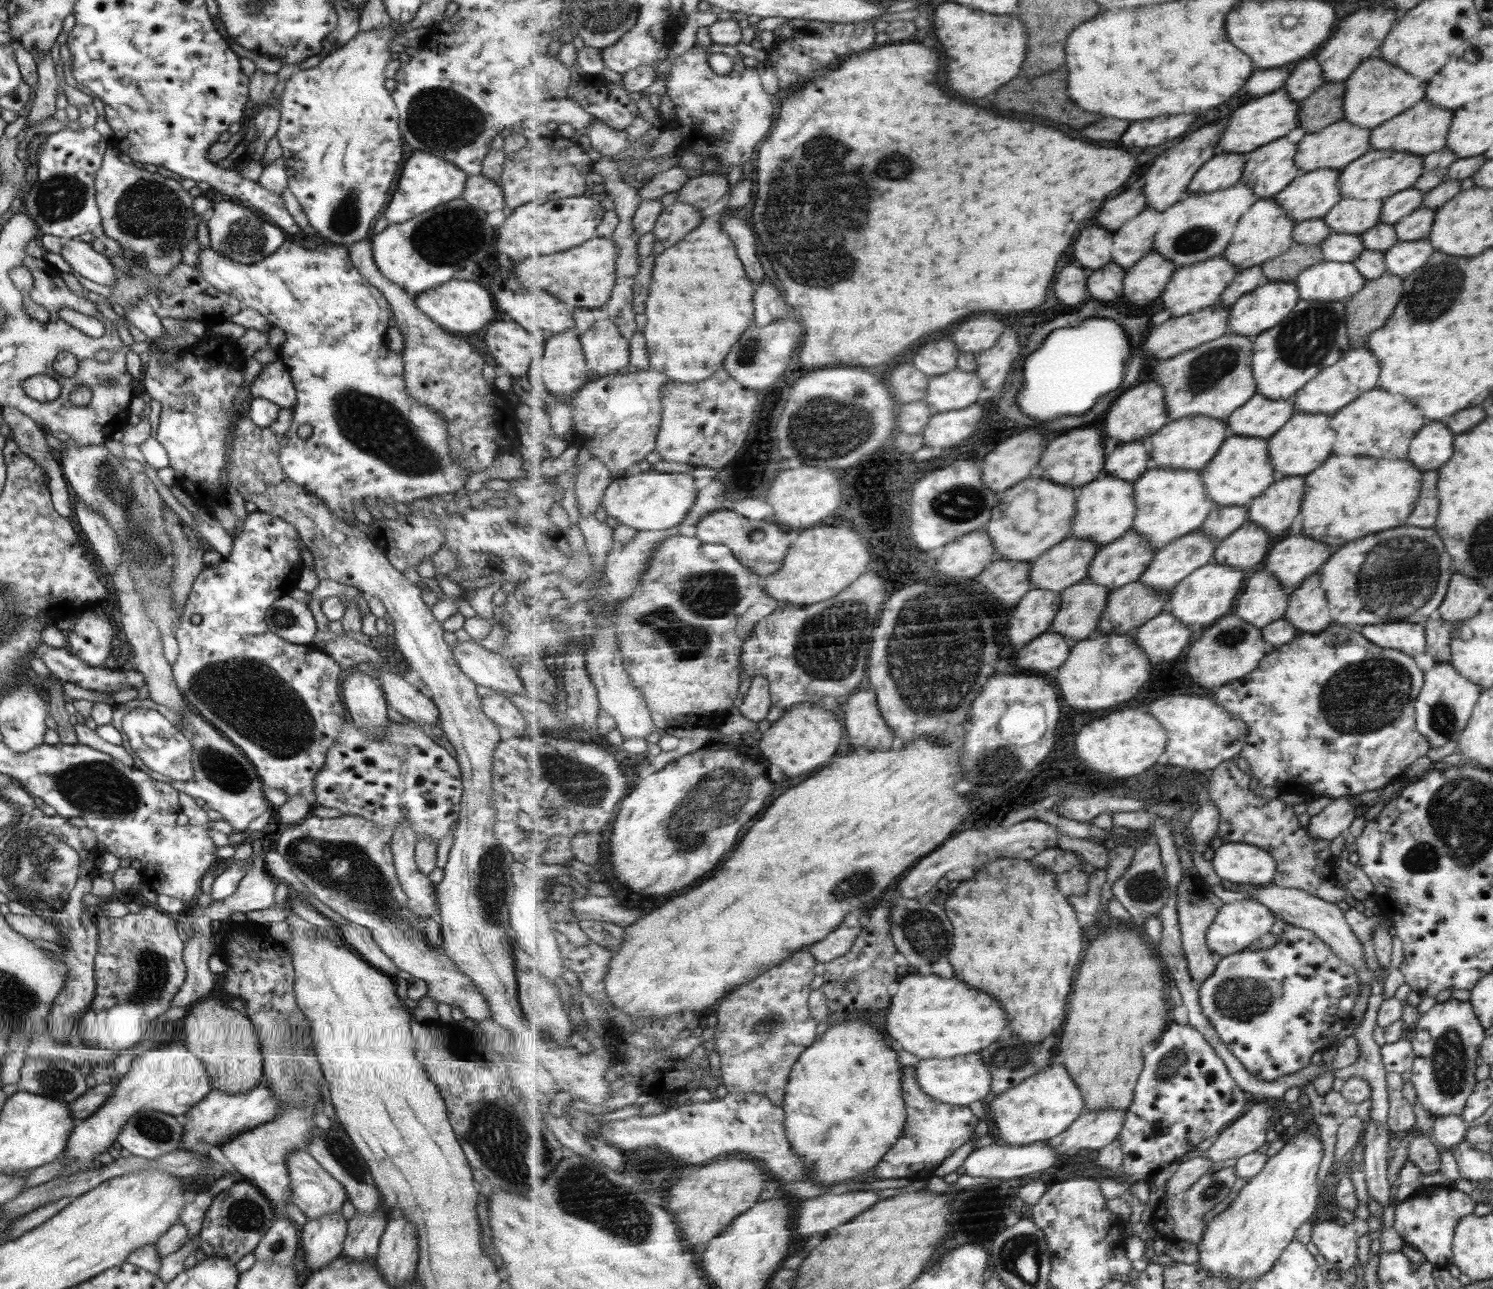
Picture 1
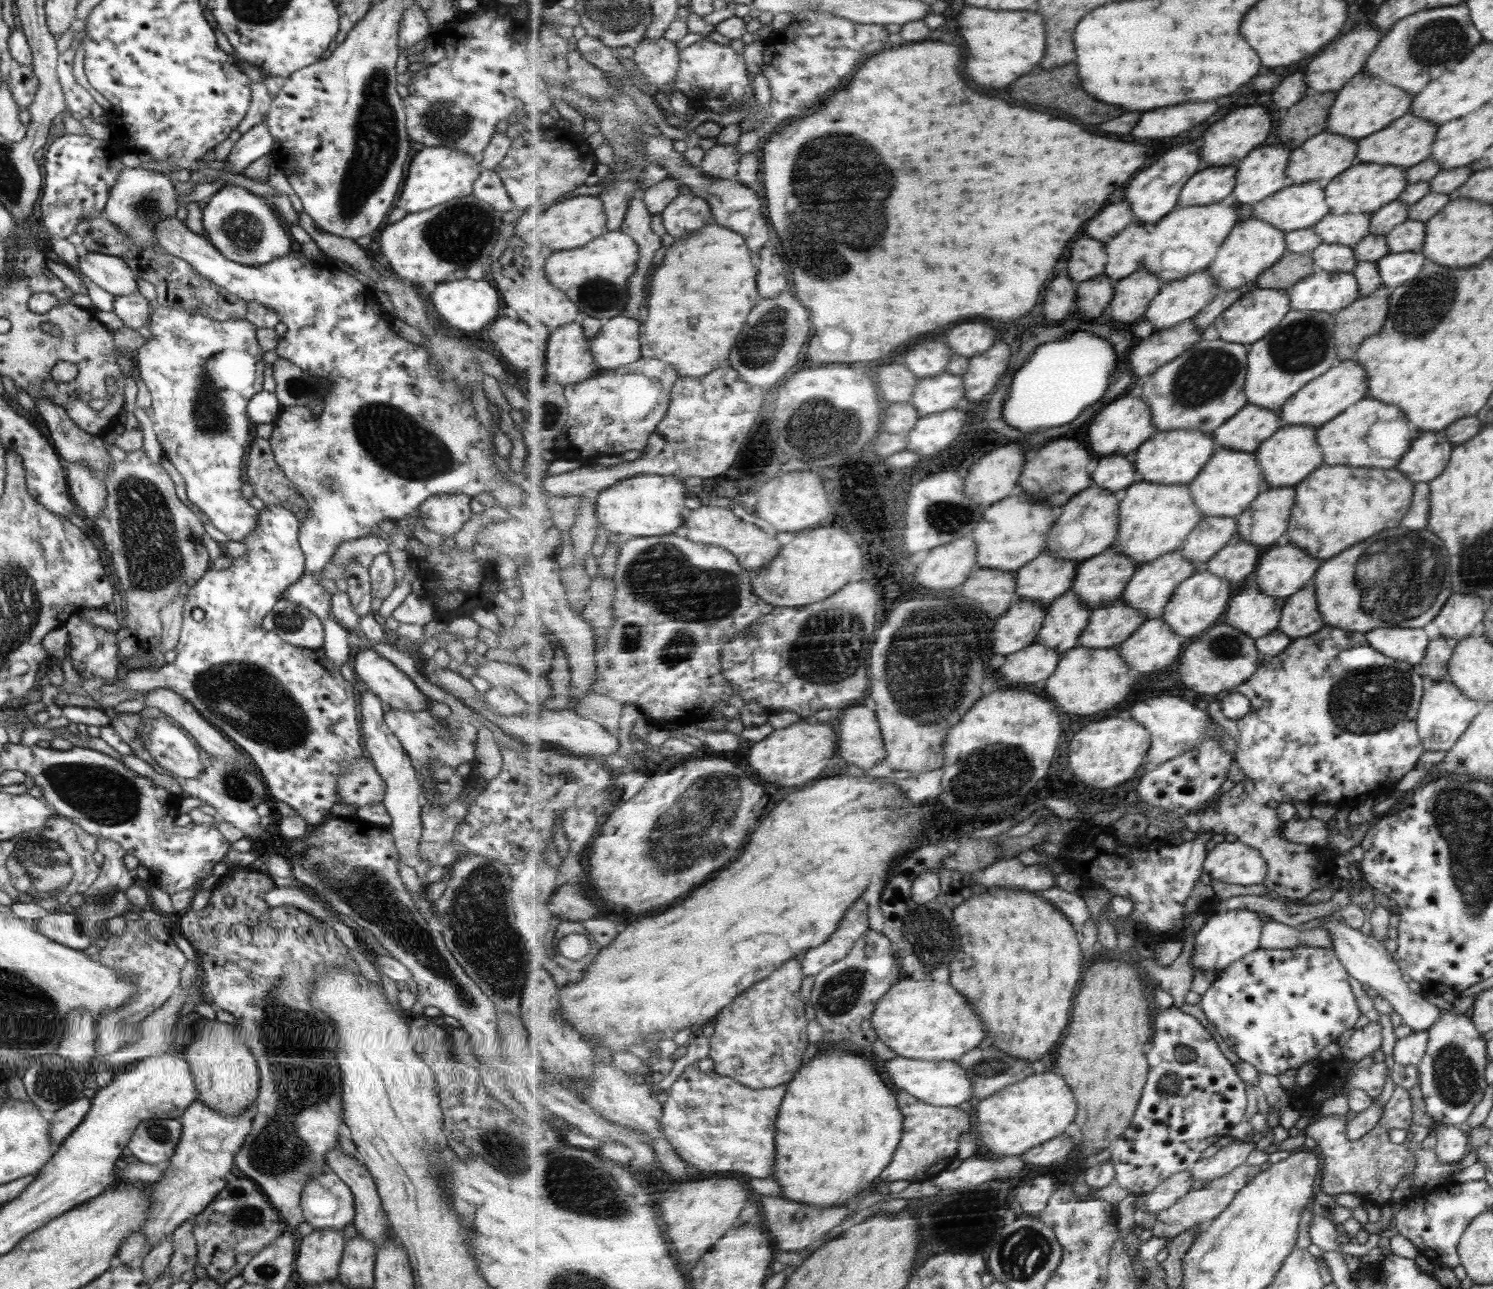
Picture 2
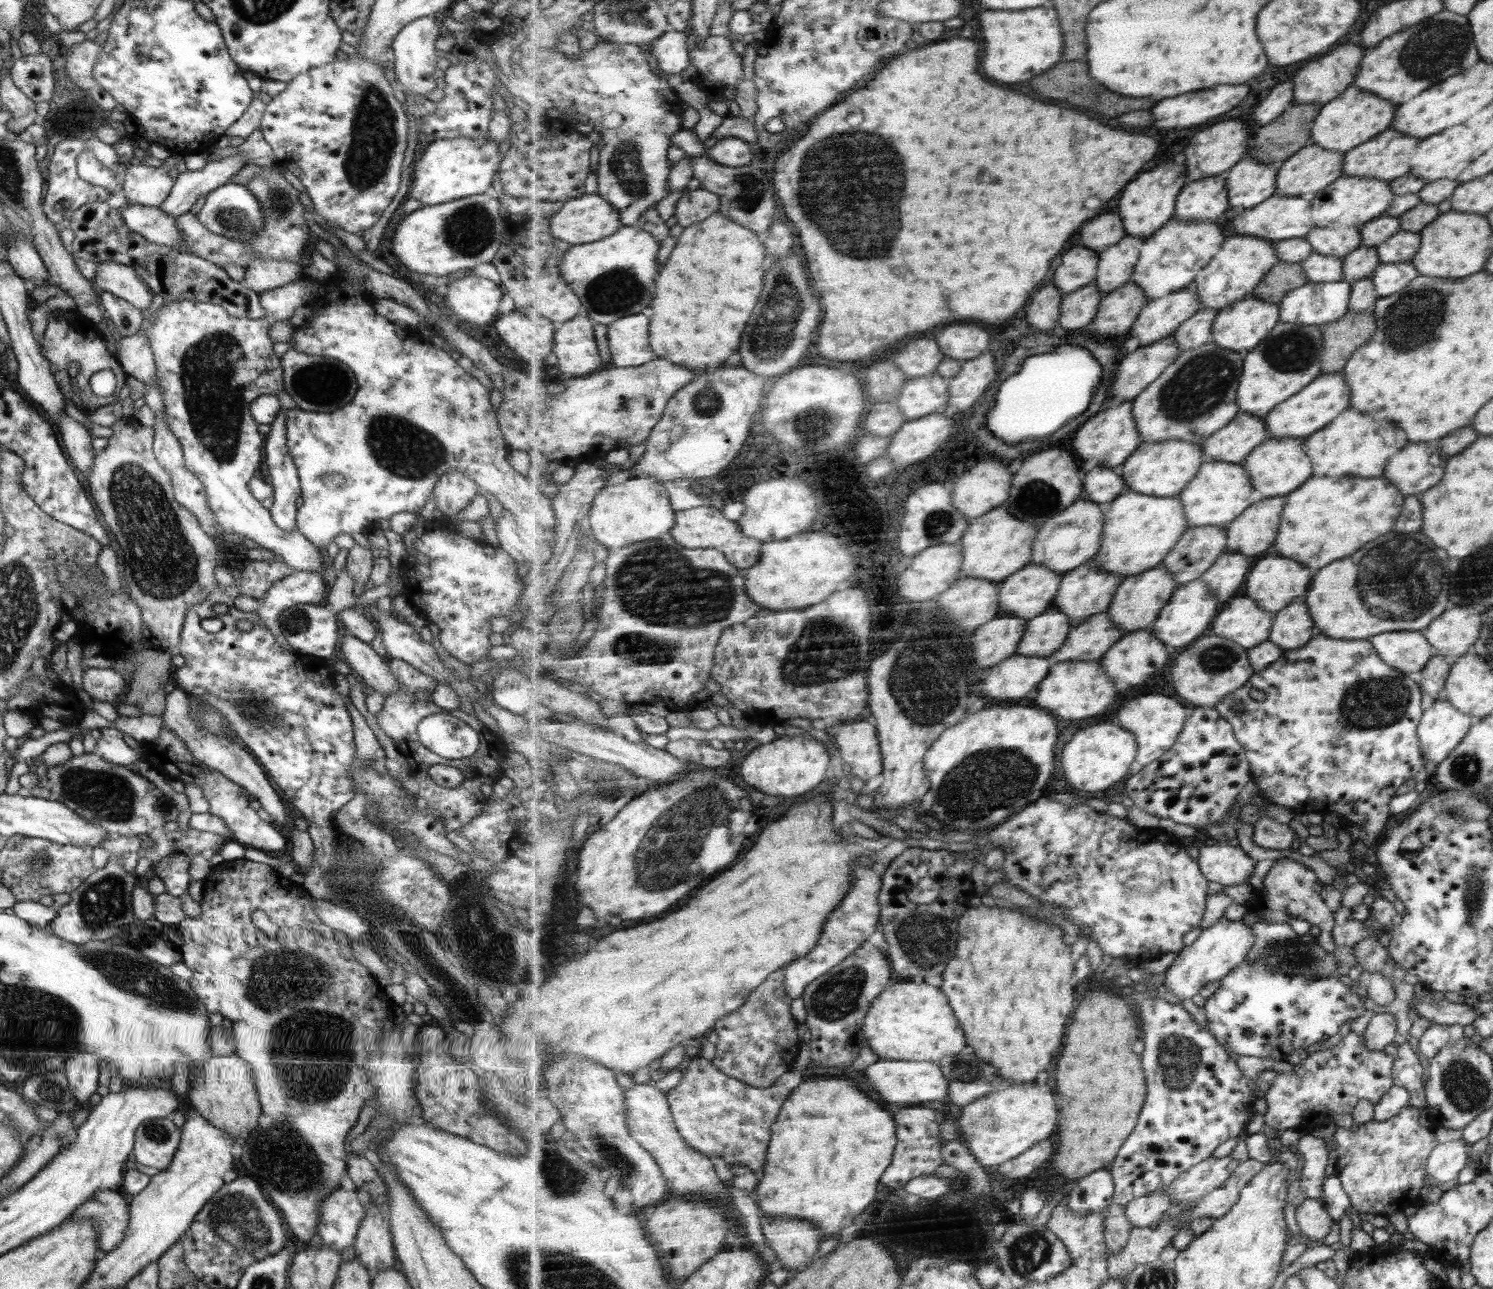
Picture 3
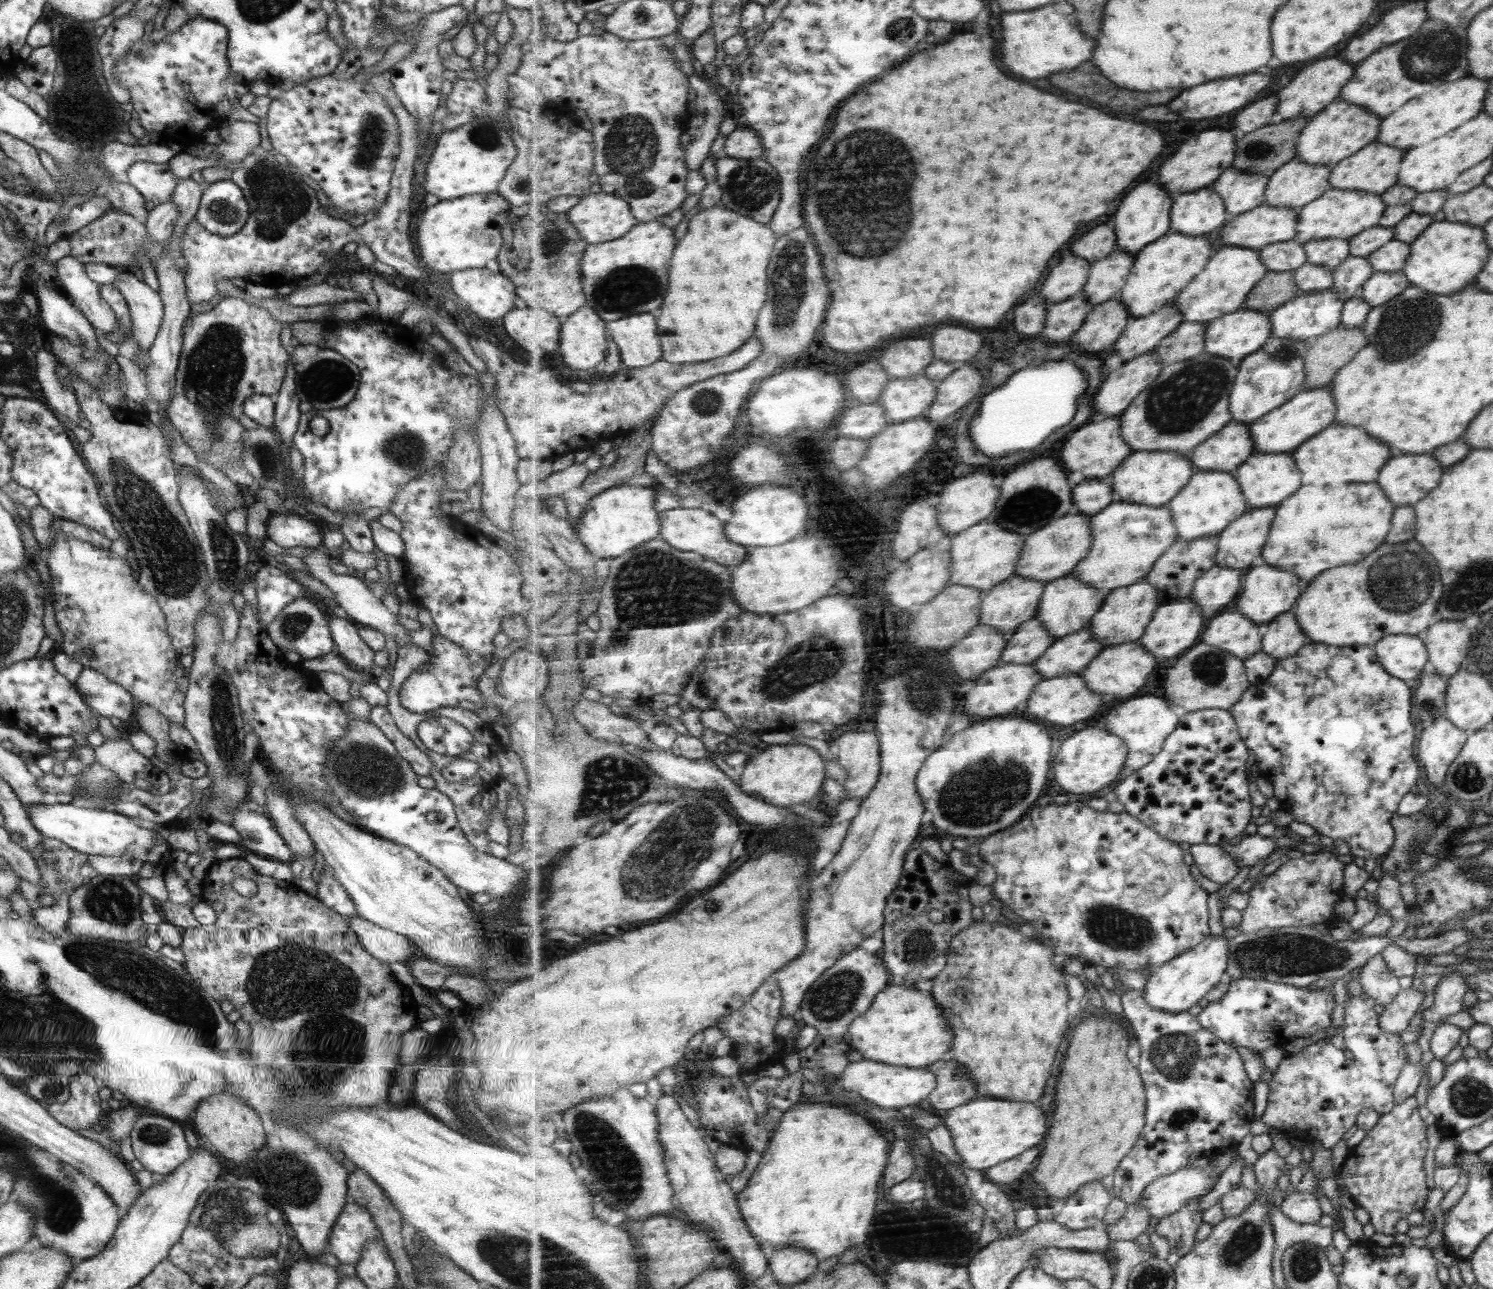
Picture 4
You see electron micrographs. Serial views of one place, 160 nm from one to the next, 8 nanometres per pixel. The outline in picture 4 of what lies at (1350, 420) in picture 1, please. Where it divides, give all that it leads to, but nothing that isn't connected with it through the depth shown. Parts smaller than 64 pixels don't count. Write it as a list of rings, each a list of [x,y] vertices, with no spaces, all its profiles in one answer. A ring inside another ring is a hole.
[[[1340,423],[1329,425],[1293,453],[1298,466],[1306,470],[1306,484],[1328,486],[1340,486],[1346,482],[1376,482],[1382,466],[1393,454],[1388,452],[1388,446],[1384,446],[1381,440],[1372,438],[1362,428]]]

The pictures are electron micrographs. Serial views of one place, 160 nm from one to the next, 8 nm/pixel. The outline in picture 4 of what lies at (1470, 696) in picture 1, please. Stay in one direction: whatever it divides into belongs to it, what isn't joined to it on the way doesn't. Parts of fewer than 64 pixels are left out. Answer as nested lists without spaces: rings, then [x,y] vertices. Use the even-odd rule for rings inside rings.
[[[1443,713],[1433,718],[1432,724],[1422,729],[1416,758],[1428,783],[1443,784],[1450,763],[1460,754],[1469,732],[1454,726]]]

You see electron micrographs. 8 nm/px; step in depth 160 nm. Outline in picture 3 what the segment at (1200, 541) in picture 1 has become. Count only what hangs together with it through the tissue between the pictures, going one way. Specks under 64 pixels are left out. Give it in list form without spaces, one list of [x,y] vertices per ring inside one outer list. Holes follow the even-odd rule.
[[[1161,565],[1154,568],[1154,570],[1138,574],[1138,576],[1124,578],[1108,612],[1113,615],[1117,628],[1122,629],[1125,634],[1141,630],[1152,630],[1157,620],[1161,617],[1162,611],[1170,605],[1170,601],[1173,600],[1177,589],[1177,580],[1174,574],[1170,574]]]

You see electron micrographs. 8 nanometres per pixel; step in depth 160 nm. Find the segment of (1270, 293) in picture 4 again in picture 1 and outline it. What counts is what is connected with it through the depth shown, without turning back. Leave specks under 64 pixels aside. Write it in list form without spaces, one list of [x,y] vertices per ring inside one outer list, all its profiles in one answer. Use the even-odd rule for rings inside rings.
[[[1295,243],[1292,249],[1281,257],[1263,264],[1270,281],[1297,282],[1303,270],[1321,263],[1325,258],[1321,245]]]

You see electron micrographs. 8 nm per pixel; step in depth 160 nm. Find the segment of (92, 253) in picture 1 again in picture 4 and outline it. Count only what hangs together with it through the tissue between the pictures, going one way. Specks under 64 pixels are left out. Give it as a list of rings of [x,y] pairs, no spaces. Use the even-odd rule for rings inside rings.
[[[118,272],[113,285],[126,299],[129,313],[132,316],[133,331],[131,334],[140,350],[134,356],[133,362],[144,369],[143,357],[150,351],[156,340],[159,324],[163,319],[163,300],[158,292],[138,279],[132,272]]]

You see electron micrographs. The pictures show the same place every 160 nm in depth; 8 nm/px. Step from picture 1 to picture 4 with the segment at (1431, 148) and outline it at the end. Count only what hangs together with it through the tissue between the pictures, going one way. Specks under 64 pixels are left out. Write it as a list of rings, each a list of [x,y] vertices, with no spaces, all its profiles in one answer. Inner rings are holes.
[[[1376,140],[1352,156],[1337,162],[1337,165],[1331,169],[1330,184],[1342,190],[1366,191],[1366,194],[1382,196],[1398,182],[1398,169],[1405,151]]]

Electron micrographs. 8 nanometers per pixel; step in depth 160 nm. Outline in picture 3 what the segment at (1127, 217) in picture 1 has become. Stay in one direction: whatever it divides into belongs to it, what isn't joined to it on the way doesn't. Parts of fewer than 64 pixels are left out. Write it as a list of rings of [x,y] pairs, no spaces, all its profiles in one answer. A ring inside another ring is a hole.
[[[1102,214],[1084,226],[1084,244],[1099,253],[1117,245],[1128,234],[1120,214]]]

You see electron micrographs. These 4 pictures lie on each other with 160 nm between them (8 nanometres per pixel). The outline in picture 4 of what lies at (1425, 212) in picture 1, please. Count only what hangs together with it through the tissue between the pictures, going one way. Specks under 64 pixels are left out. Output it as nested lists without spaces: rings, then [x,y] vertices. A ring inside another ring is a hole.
[[[1392,239],[1367,256],[1374,272],[1402,271],[1406,259],[1410,256],[1410,245],[1401,240]]]

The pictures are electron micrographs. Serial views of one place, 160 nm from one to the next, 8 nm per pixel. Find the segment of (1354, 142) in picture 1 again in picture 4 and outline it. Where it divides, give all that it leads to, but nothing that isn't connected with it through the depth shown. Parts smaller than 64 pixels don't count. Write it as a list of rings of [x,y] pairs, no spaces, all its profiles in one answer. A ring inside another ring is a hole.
[[[1297,156],[1271,177],[1266,204],[1300,211],[1326,194],[1331,187],[1331,169],[1323,164],[1307,163]]]

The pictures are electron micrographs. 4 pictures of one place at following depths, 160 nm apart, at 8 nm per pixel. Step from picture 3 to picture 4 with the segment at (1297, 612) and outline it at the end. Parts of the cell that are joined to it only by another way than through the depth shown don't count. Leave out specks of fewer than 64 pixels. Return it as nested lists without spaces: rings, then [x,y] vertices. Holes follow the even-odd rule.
[[[1290,610],[1268,624],[1264,635],[1263,651],[1278,662],[1300,653],[1310,641],[1301,622],[1298,622],[1296,610]]]

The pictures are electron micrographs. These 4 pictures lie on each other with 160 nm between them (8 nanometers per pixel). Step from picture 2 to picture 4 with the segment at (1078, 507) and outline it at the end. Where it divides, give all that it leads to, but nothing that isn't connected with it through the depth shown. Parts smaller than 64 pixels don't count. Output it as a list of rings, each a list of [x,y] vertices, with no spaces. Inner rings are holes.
[[[1080,512],[1068,513],[1051,522],[1047,527],[1037,530],[1026,538],[1026,549],[1017,565],[1017,576],[1050,581],[1073,575],[1078,564],[1088,557],[1094,544],[1092,517]]]

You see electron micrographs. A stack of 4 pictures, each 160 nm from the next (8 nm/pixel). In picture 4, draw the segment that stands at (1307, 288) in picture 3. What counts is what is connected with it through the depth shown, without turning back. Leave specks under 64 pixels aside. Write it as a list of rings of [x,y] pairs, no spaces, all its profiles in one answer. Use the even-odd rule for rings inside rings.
[[[1332,289],[1314,291],[1310,294],[1301,293],[1300,296],[1285,302],[1270,314],[1273,320],[1273,334],[1282,340],[1290,338],[1290,340],[1298,340],[1298,342],[1310,342],[1312,338],[1320,338],[1322,334],[1336,329],[1341,324],[1344,303]]]

